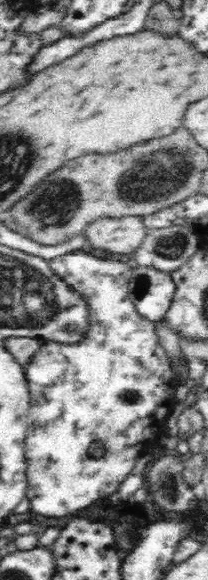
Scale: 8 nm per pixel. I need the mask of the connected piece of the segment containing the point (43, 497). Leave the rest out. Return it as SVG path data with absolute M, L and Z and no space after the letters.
M73 251L63 256L57 256L48 261L49 268L63 283L67 284L69 290L79 294L81 301L87 304L87 317L89 325L83 331L83 339L75 343L65 343L64 341L55 341L54 339L43 339L37 349L31 355L31 361L25 365L25 374L28 382L28 393L30 394L30 413L29 413L29 431L27 431L27 441L25 441L25 457L27 457L27 491L26 499L30 502L30 512L45 515L45 517L71 517L85 507L91 507L93 503L101 501L109 496L116 497L118 487L123 480L133 471L135 461L145 454L148 449L163 435L166 429L165 423L170 417L178 400L176 399L177 380L173 379L175 374L171 369L167 352L159 344L157 334L155 333L156 322L143 318L135 310L135 304L127 297L128 283L132 274L132 268L127 263L115 261L115 259L106 259L93 256L89 253Z

